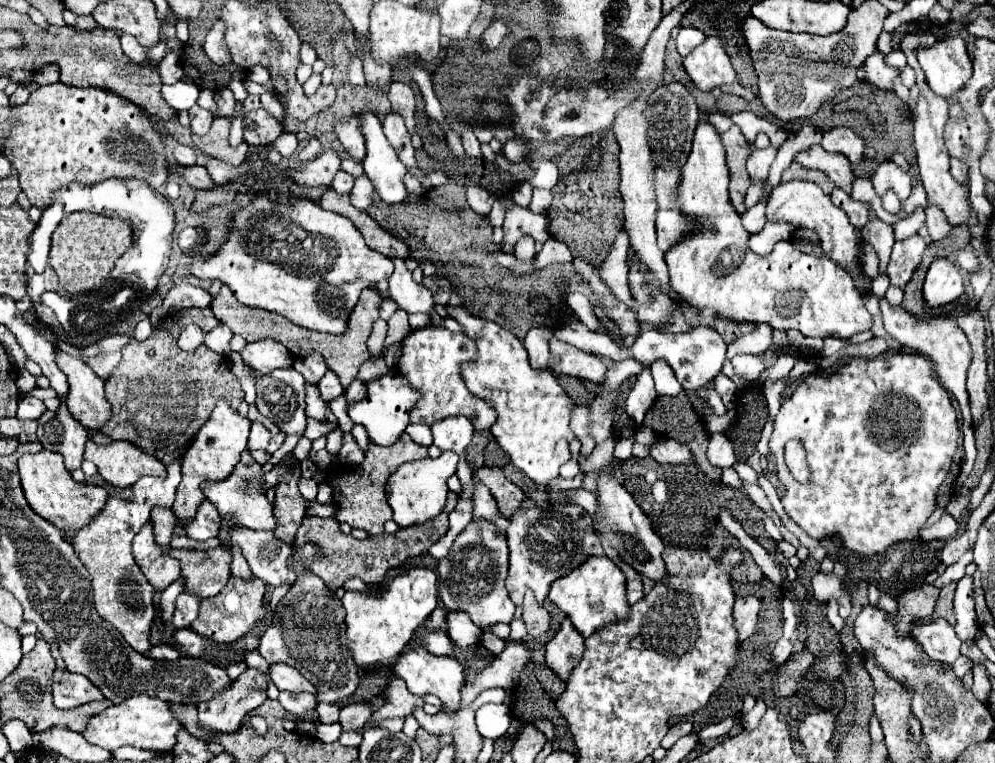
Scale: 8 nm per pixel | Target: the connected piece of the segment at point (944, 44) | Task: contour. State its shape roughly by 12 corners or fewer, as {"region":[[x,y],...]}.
{"region":[[961,36],[917,48],[937,96],[955,96],[973,76]]}

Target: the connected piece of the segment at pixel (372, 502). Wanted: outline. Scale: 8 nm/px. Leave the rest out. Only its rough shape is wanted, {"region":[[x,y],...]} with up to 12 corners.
{"region":[[403,434],[369,444],[359,466],[329,478],[335,518],[383,534],[393,512],[385,482],[427,448]]}

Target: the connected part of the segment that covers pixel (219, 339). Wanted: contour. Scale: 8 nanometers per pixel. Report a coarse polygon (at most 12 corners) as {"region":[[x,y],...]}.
{"region":[[217,324],[205,334],[205,344],[219,354],[229,354],[233,332]]}

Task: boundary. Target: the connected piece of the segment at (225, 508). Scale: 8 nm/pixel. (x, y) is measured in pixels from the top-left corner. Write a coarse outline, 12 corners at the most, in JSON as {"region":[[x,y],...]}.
{"region":[[249,450],[223,482],[203,484],[221,516],[273,530],[261,464]]}

